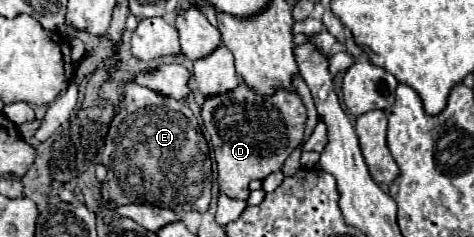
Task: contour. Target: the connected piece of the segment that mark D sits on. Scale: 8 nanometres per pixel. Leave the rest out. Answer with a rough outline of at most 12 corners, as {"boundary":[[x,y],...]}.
{"boundary":[[295,91],[205,97],[219,191],[281,171],[303,143]]}

